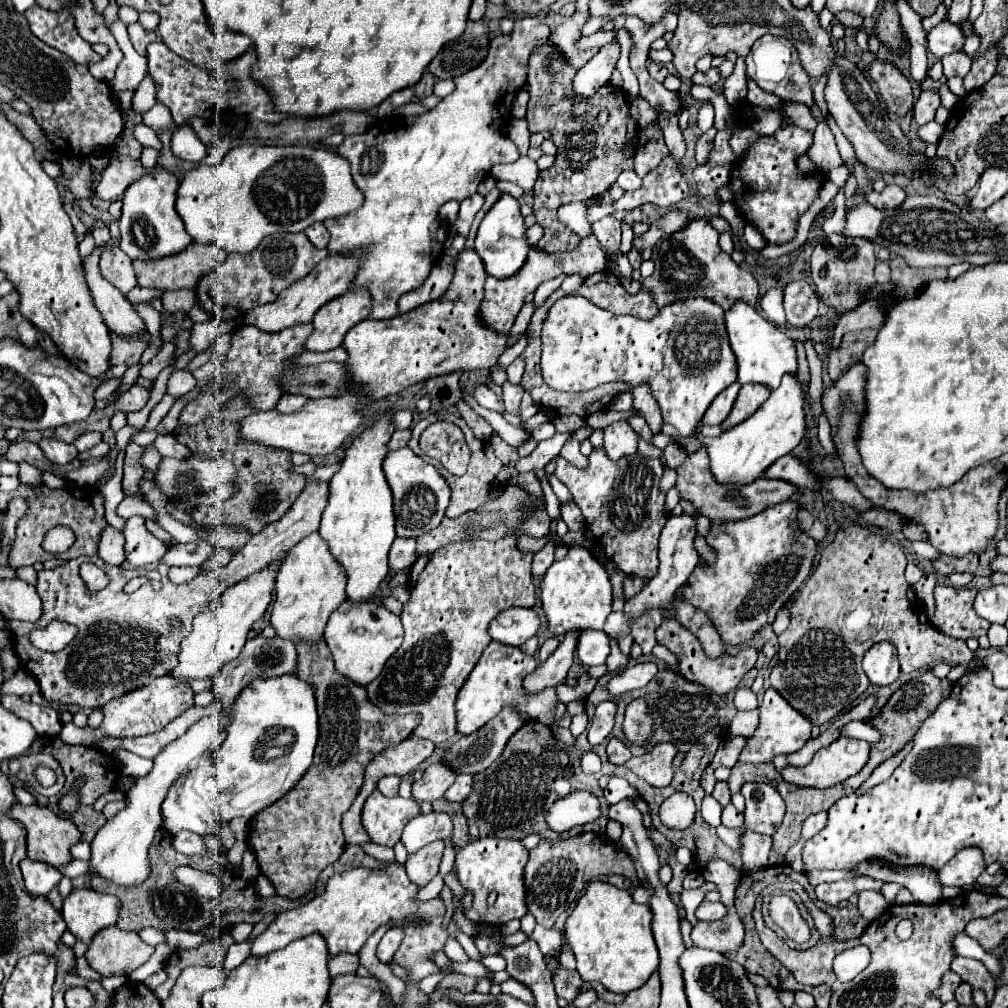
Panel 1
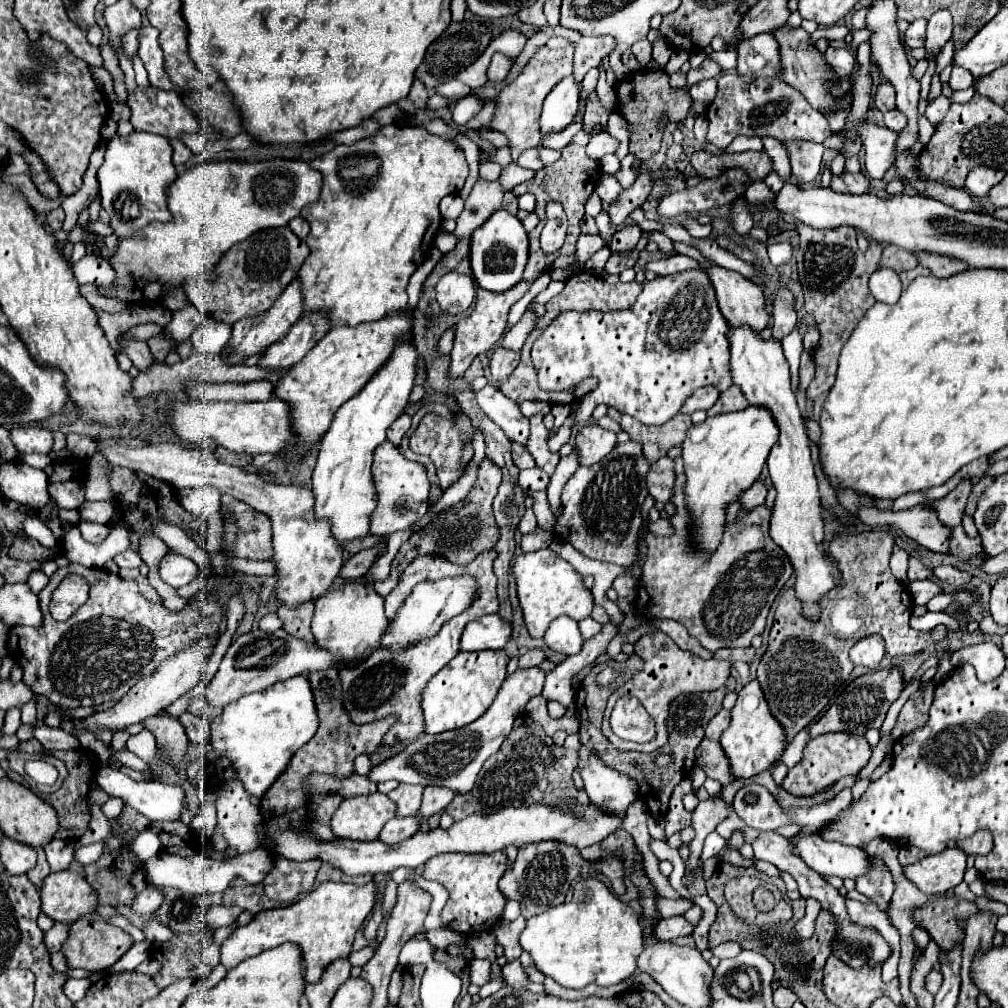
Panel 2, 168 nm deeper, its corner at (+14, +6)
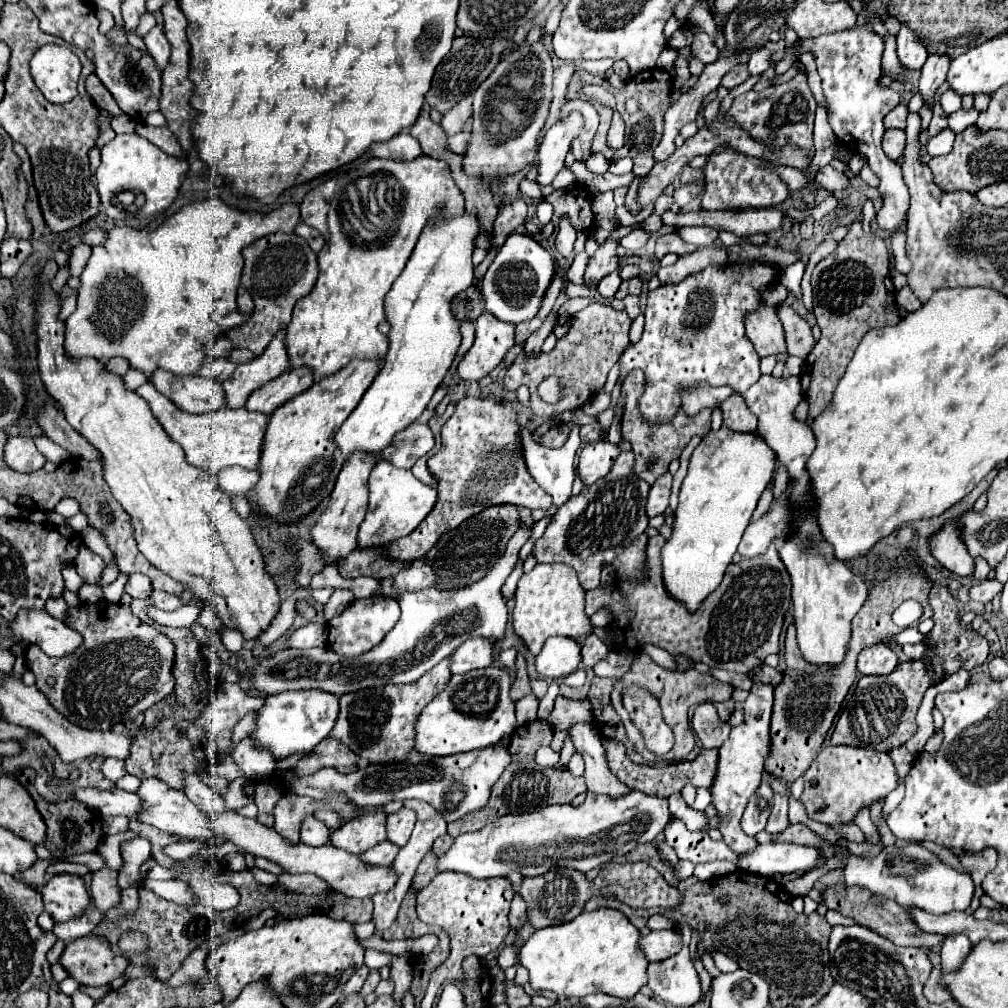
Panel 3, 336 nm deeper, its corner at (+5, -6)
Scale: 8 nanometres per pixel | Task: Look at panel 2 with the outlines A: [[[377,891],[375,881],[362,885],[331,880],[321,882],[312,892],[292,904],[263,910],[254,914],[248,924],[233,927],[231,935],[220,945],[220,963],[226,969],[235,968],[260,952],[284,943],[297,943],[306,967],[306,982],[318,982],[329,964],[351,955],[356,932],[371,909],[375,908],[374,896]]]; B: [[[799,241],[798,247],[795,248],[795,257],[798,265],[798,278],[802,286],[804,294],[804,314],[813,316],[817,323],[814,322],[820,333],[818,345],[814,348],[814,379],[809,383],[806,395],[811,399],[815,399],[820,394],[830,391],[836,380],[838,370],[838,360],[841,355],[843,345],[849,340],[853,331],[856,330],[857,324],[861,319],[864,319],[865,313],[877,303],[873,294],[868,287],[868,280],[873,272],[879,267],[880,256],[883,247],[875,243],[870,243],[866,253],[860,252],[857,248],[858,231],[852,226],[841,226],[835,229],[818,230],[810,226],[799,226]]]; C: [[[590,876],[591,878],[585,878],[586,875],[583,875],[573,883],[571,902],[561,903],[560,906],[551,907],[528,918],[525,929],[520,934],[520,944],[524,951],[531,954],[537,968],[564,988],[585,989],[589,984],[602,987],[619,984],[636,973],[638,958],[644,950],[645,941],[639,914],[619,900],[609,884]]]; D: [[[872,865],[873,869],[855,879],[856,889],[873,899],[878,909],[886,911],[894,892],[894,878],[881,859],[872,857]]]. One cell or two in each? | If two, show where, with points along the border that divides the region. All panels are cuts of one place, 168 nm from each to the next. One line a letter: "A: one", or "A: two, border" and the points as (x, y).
A: one
B: one
C: one
D: one

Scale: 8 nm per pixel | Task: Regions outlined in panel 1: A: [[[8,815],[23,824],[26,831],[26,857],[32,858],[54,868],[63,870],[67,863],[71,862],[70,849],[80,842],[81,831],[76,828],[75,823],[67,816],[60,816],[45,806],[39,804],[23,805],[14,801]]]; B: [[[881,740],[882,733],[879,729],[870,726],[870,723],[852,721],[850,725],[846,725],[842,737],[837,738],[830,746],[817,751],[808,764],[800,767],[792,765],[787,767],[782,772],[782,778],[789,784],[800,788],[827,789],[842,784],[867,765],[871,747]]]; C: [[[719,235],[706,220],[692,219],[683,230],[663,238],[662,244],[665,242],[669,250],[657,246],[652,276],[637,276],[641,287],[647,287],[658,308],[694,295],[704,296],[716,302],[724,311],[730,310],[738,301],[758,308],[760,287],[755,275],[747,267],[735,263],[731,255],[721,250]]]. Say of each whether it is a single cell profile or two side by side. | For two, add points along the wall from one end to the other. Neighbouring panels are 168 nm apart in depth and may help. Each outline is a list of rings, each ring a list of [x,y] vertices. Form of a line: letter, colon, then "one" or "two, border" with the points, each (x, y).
A: one
B: two, border (843, 733), (863, 739), (872, 745)
C: one

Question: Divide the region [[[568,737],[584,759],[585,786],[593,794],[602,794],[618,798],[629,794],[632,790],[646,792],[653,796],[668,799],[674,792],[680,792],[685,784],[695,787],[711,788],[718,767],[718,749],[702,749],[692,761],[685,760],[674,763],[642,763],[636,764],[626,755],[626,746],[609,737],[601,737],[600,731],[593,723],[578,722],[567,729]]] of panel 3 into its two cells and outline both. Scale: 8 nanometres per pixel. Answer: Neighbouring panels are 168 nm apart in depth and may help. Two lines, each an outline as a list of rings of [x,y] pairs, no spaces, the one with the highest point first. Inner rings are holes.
[[[578,722],[572,724],[567,731],[574,749],[584,759],[586,767],[583,778],[585,778],[587,791],[612,796],[615,799],[629,794],[629,788],[619,783],[616,776],[608,769],[600,731],[593,726],[593,723]]]
[[[601,737],[605,750],[608,769],[616,776],[619,783],[625,784],[630,791],[638,790],[653,796],[668,799],[674,792],[680,792],[685,784],[695,787],[711,788],[718,767],[718,749],[702,749],[692,761],[685,760],[674,763],[642,763],[636,764],[626,755],[626,746],[609,737]]]

